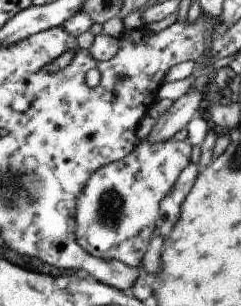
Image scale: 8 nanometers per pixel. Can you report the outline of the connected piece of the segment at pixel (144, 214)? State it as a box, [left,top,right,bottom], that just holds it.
[75,139,192,266]

